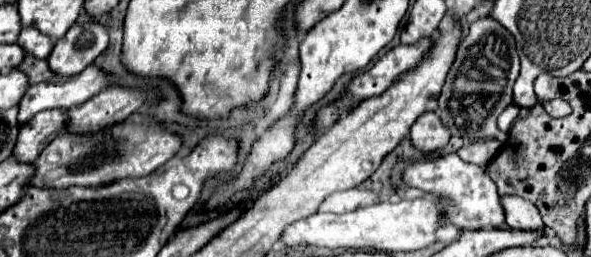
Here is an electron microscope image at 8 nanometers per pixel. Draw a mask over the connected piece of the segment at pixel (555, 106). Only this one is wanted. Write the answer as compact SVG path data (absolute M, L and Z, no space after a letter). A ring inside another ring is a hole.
M547 101L543 103L543 107L551 117L567 117L571 113L571 107L567 101Z

